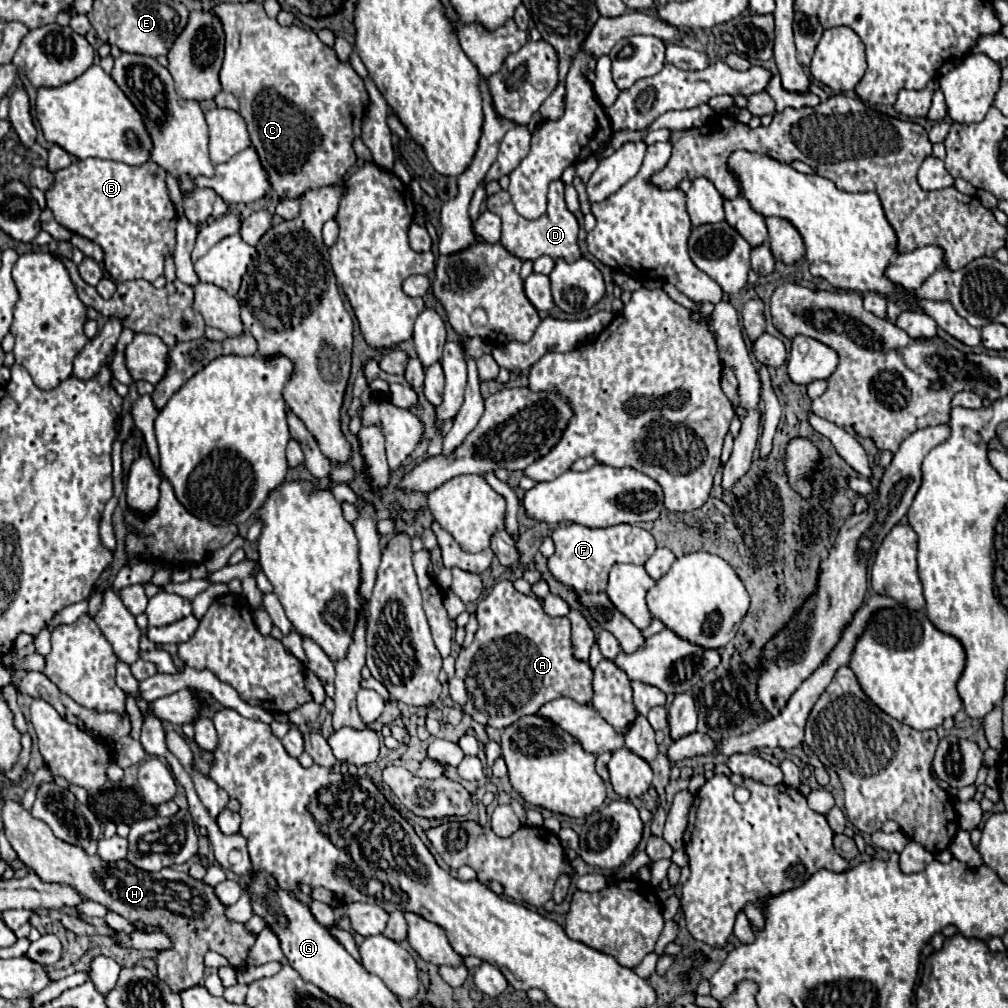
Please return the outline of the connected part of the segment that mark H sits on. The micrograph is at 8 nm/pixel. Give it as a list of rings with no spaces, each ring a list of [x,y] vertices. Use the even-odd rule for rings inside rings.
[[[8,800],[2,808],[2,820],[4,820],[4,830],[6,836],[12,844],[12,848],[16,850],[18,858],[30,868],[34,870],[42,882],[54,882],[54,884],[68,884],[70,888],[74,888],[82,898],[86,900],[94,900],[102,906],[106,906],[108,910],[118,912],[120,916],[124,916],[136,930],[144,932],[148,926],[156,926],[162,934],[166,934],[172,942],[170,950],[158,950],[156,956],[156,964],[158,964],[158,978],[164,980],[174,992],[180,992],[184,988],[196,986],[203,981],[204,976],[204,954],[208,950],[214,950],[218,954],[222,954],[230,966],[238,968],[240,964],[246,962],[248,958],[248,950],[254,946],[256,942],[256,934],[248,934],[248,930],[244,930],[244,924],[232,922],[226,918],[226,904],[222,904],[218,900],[218,896],[214,894],[214,888],[204,884],[202,880],[194,880],[190,874],[178,872],[174,868],[164,868],[160,872],[144,872],[138,870],[136,866],[132,866],[126,860],[120,862],[104,862],[98,856],[88,856],[82,848],[66,844],[62,840],[58,840],[52,830],[48,828],[48,824],[40,822],[38,818],[34,818],[28,810],[22,808],[20,802],[12,802]],[[178,900],[178,912],[170,910],[170,902]]]

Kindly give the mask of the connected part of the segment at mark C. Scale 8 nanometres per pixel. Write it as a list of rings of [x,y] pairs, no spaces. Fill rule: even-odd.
[[[224,2],[224,4],[216,4],[212,8],[212,14],[216,14],[222,22],[224,28],[224,36],[226,36],[226,56],[224,56],[224,64],[220,70],[220,82],[222,82],[222,90],[230,92],[238,98],[240,102],[240,116],[248,122],[248,130],[250,130],[250,138],[252,138],[252,146],[256,148],[262,166],[266,168],[270,182],[272,182],[272,190],[270,196],[276,198],[300,198],[304,192],[314,190],[314,188],[322,188],[322,186],[334,186],[340,184],[340,180],[344,178],[344,174],[348,172],[348,168],[356,162],[356,154],[352,150],[352,140],[360,136],[360,128],[362,128],[362,118],[368,112],[368,92],[364,88],[362,78],[352,70],[350,64],[342,64],[334,52],[334,48],[328,48],[320,42],[320,38],[312,32],[312,30],[302,30],[298,26],[280,26],[276,20],[268,18],[262,4],[260,2],[246,2],[246,4],[232,4],[232,2]]]

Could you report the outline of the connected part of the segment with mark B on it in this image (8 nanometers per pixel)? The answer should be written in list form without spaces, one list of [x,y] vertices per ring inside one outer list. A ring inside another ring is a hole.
[[[100,158],[76,160],[68,168],[56,172],[56,186],[46,192],[46,202],[54,212],[54,218],[64,228],[102,246],[106,254],[104,268],[114,282],[126,282],[134,278],[154,282],[164,274],[164,260],[172,256],[176,248],[176,210],[168,196],[166,172],[152,160],[144,162],[144,166],[128,166]]]

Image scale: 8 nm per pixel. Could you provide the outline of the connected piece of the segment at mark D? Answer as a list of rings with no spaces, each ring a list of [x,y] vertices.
[[[554,180],[548,190],[548,210],[536,220],[528,220],[520,216],[510,200],[510,194],[506,190],[500,190],[494,196],[486,198],[486,208],[500,216],[502,220],[502,238],[500,242],[520,260],[536,260],[540,256],[550,256],[554,260],[564,262],[576,262],[582,254],[578,248],[578,220],[574,214],[566,208],[564,202],[564,184],[560,180]]]

